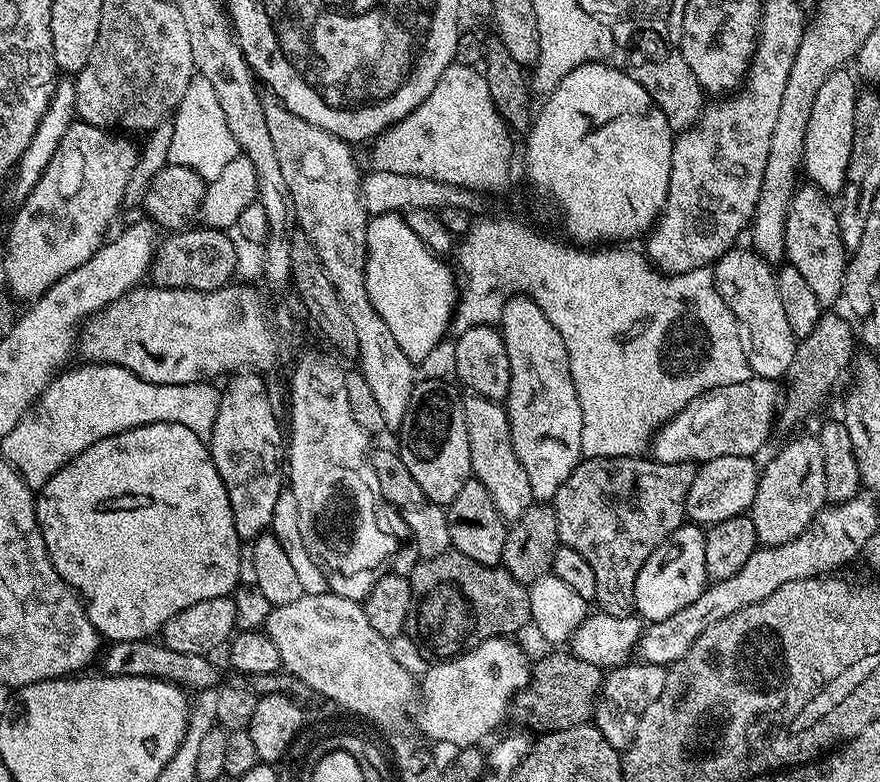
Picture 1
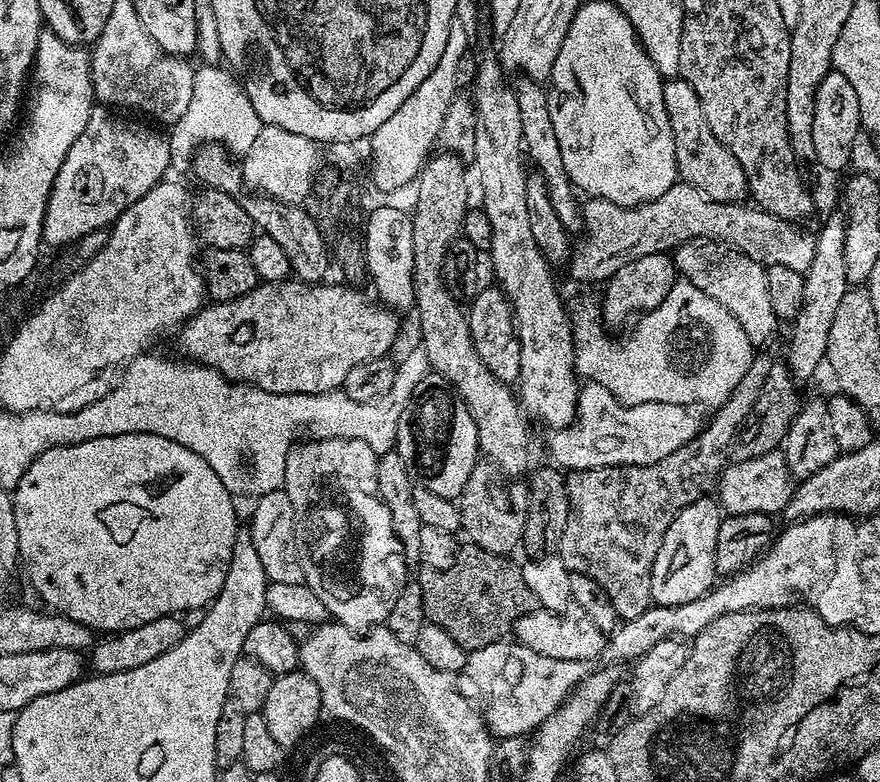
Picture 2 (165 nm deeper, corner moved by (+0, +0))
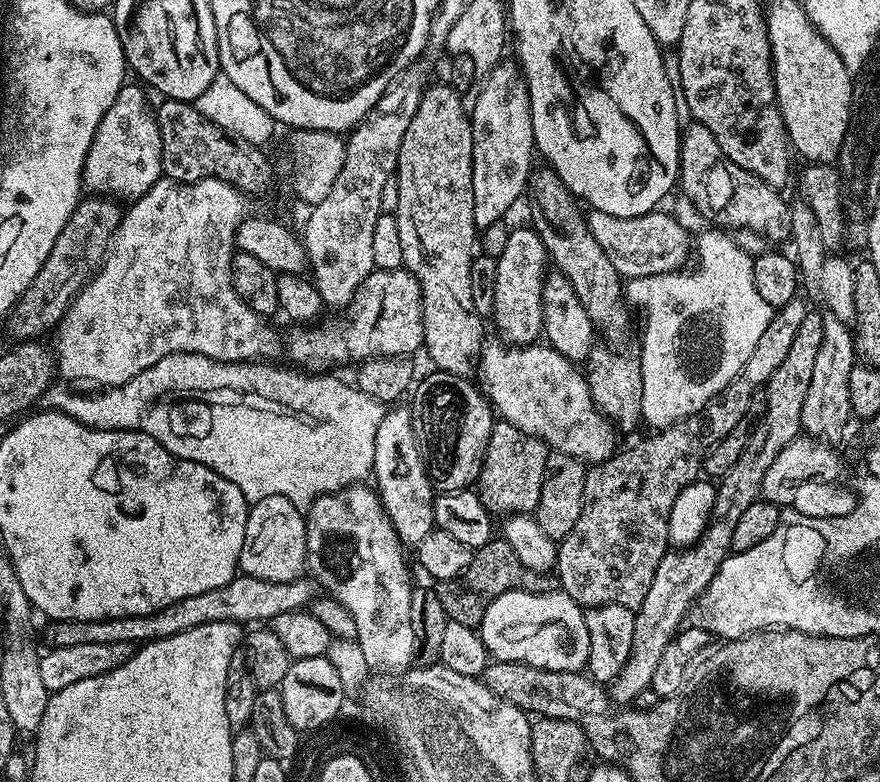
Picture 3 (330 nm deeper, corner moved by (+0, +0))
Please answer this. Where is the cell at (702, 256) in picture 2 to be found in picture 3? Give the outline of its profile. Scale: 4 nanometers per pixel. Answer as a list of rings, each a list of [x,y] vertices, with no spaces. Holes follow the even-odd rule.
[[[595,210],[587,213],[590,234],[594,234],[598,246],[606,250],[606,258],[614,262],[614,270],[618,270],[621,278],[633,276],[643,281],[649,276],[683,269],[689,263],[694,248],[693,237],[688,237],[687,230],[664,211],[653,210],[634,218],[614,218],[614,214],[602,214]]]

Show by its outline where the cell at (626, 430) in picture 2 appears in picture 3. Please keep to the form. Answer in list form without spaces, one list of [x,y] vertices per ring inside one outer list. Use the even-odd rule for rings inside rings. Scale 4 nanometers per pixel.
[[[507,342],[499,343],[485,343],[478,357],[478,372],[480,368],[480,376],[484,379],[482,388],[495,415],[501,420],[510,422],[510,426],[518,426],[518,430],[544,441],[549,449],[570,454],[589,465],[609,460],[618,448],[616,445],[618,432],[612,421],[596,408],[588,389],[587,375],[581,369],[579,372],[576,369],[579,367],[573,361],[558,354],[558,350],[549,348],[547,343],[537,342],[523,346],[513,346]]]

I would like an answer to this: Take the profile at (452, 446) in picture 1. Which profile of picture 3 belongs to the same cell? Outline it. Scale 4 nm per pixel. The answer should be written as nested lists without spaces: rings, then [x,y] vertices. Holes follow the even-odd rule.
[[[432,370],[422,380],[411,393],[410,407],[414,438],[428,479],[437,493],[472,488],[480,478],[480,467],[492,433],[494,409],[485,393],[471,384],[471,379],[456,376],[453,372]]]

